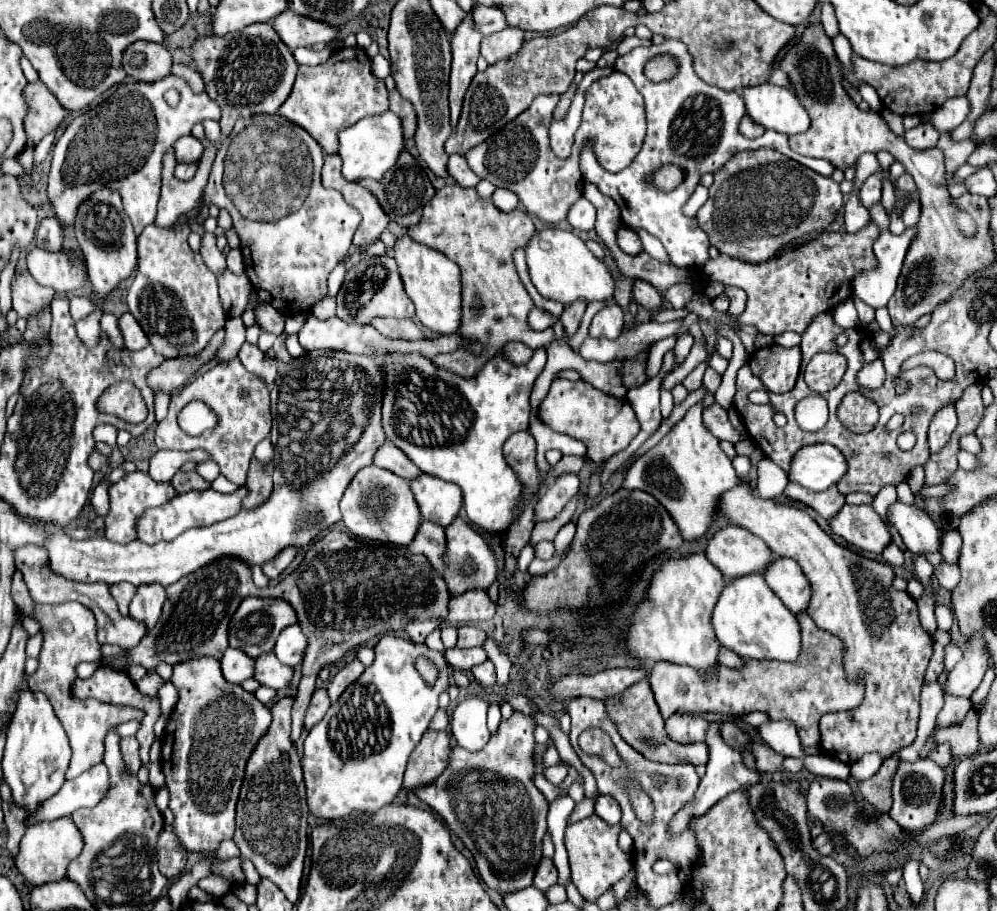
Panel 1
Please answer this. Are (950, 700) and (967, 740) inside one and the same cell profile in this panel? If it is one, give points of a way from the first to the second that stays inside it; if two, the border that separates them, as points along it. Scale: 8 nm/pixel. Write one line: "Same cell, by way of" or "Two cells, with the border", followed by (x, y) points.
Two cells, with the border (939, 727), (950, 727), (962, 723), (964, 721), (964, 718), (967, 716), (967, 713), (974, 708)

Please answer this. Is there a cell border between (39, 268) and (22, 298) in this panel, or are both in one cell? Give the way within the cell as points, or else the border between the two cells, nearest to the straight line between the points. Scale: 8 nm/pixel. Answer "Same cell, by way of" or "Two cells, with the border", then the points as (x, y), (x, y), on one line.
Two cells, with the border (28, 270), (29, 273), (33, 276), (33, 279), (35, 279), (35, 281), (39, 285), (54, 289), (57, 295)

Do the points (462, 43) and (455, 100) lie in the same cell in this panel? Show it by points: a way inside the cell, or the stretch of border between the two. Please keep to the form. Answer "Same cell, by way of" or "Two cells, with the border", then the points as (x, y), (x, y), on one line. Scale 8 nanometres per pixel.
Same cell, by way of (456, 80)

